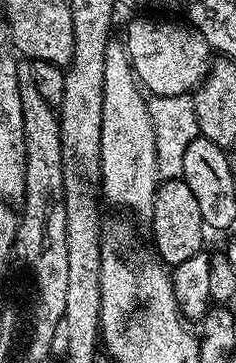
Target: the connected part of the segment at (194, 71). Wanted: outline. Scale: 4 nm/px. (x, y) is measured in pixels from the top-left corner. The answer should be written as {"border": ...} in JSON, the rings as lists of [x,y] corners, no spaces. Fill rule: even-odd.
{"border":[[[133,16],[125,30],[123,45],[129,52],[138,83],[150,95],[179,97],[192,95],[205,81],[211,65],[211,48],[204,36],[188,24],[180,26],[177,20],[160,22],[157,16]]]}

